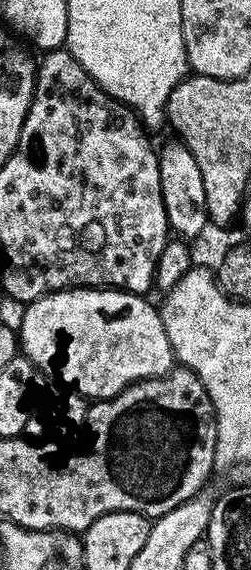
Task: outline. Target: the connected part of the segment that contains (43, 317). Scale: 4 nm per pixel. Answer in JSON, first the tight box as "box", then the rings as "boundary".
{"box":[18,288,174,402],"boundary":[[[65,288],[63,292],[52,292],[48,296],[32,301],[26,307],[25,316],[22,318],[21,328],[18,331],[18,348],[22,356],[28,359],[45,377],[56,375],[65,384],[65,389],[74,390],[77,396],[87,398],[92,402],[110,399],[137,380],[164,376],[174,367],[173,351],[166,334],[166,327],[163,325],[161,309],[156,304],[152,305],[143,295],[135,292],[122,292],[119,288]]]}

